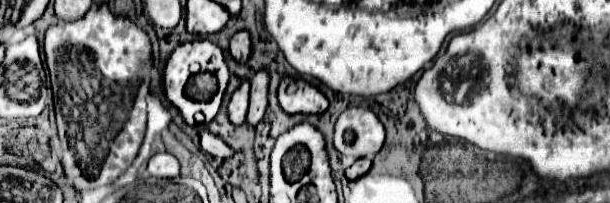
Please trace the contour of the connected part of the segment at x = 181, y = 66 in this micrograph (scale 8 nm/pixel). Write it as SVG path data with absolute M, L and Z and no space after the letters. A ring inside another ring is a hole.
M195 39L195 41L189 41L189 43L183 43L179 45L169 61L167 61L167 67L165 67L165 93L167 93L167 99L181 111L183 119L193 125L193 123L199 123L199 115L203 115L203 123L209 123L219 107L221 107L221 97L223 97L223 91L229 83L229 67L227 67L227 61L225 61L225 55L223 55L223 49L209 41L209 39ZM199 71L209 71L209 73L215 73L219 77L219 91L215 93L215 97L211 101L193 101L187 93L185 93L185 85L187 85L187 79Z

